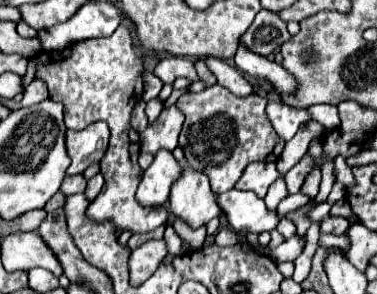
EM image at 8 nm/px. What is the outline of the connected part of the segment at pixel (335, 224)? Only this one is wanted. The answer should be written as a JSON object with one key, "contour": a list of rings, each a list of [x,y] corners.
{"contour":[[[327,216],[321,222],[321,232],[325,232],[325,234],[345,234],[347,228],[349,228],[349,222],[345,218]]]}

